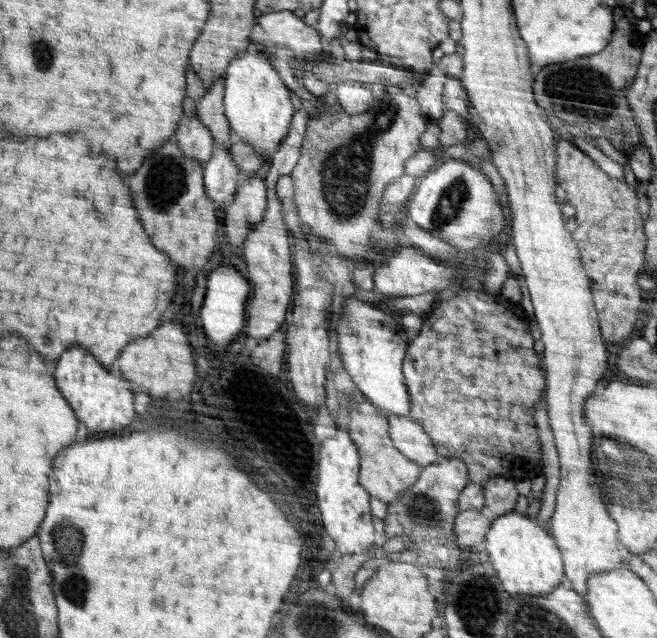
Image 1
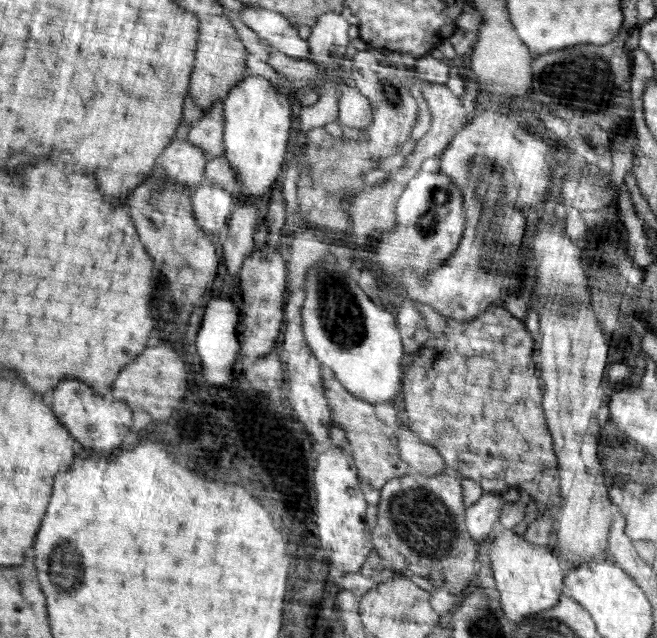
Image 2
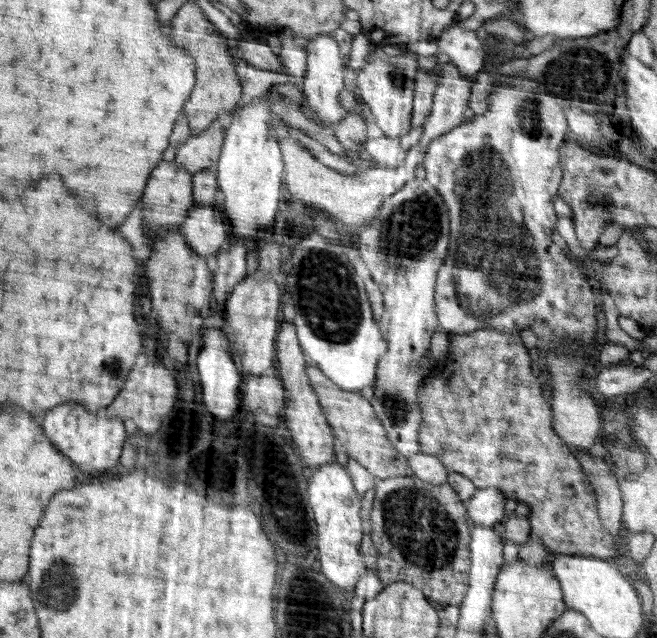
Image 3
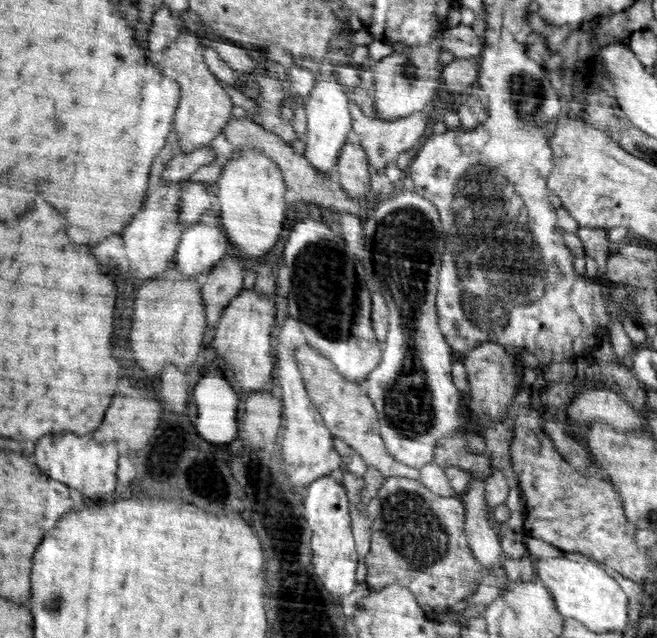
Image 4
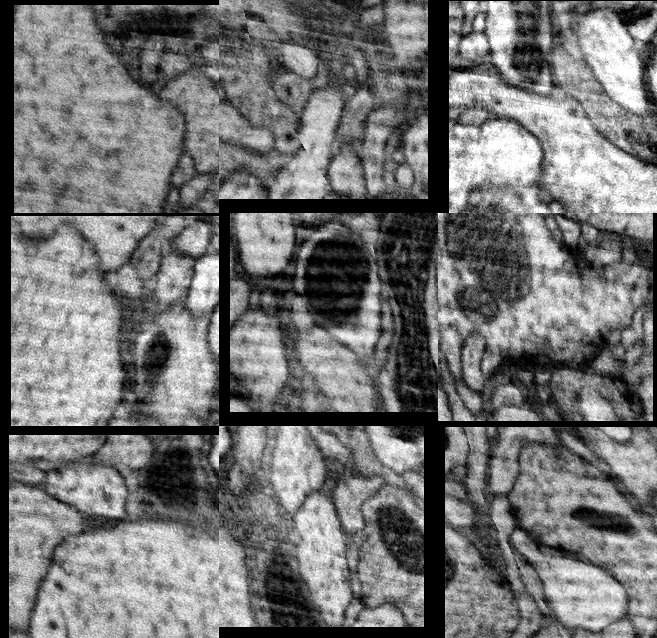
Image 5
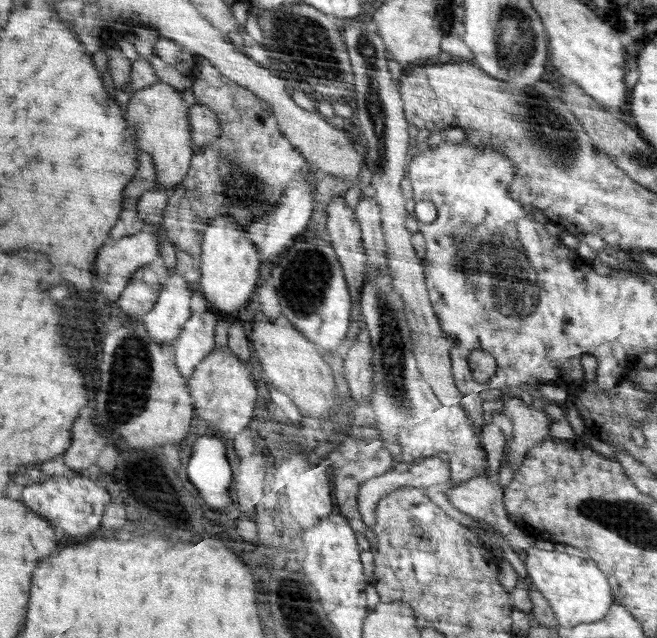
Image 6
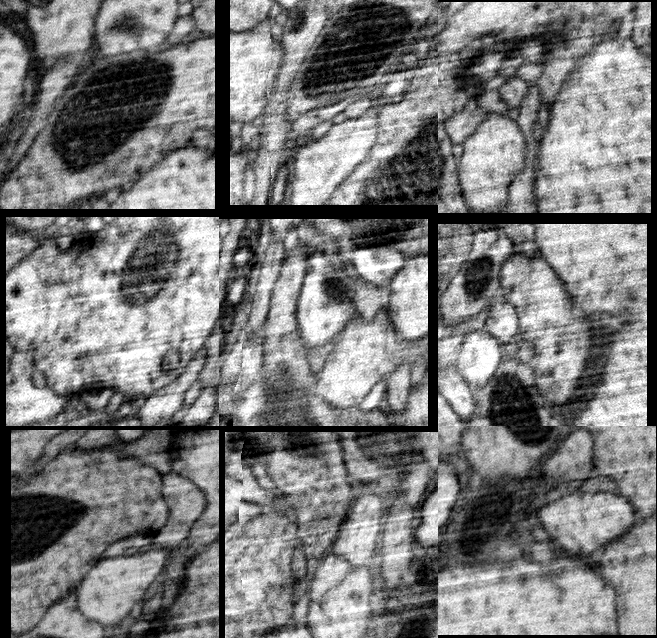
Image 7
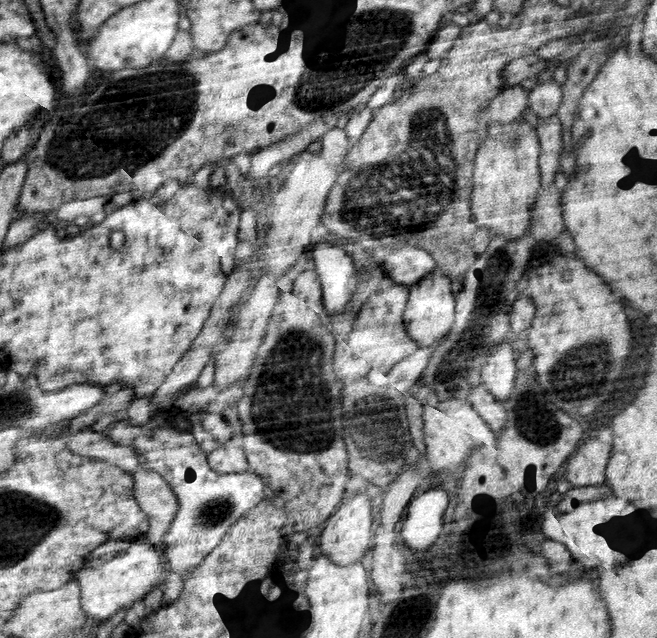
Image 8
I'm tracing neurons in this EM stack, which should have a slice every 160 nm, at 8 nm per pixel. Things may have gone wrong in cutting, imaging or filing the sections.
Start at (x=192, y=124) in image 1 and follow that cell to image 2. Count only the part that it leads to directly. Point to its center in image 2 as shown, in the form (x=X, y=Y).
(x=185, y=165)

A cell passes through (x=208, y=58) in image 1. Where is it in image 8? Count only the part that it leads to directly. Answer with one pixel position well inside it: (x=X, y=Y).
(x=506, y=171)

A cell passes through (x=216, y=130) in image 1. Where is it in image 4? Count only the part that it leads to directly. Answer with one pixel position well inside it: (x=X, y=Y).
(x=179, y=171)

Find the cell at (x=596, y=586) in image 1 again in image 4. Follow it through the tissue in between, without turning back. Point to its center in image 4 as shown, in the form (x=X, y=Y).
(x=583, y=592)

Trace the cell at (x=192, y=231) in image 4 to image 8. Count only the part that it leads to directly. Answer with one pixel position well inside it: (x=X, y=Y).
(x=499, y=374)

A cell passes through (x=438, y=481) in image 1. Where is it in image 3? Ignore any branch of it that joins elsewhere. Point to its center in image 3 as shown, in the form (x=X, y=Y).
(x=421, y=533)

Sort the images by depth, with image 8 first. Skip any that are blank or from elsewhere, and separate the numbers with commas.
8, 7, 6, 5, 4, 3, 2, 1

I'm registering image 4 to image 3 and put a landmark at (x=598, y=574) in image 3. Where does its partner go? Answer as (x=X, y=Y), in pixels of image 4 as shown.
(x=597, y=576)

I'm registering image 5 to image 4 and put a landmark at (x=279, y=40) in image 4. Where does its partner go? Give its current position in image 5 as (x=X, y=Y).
(x=272, y=7)

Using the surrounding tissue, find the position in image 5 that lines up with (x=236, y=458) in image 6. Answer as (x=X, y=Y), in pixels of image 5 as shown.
(x=233, y=447)

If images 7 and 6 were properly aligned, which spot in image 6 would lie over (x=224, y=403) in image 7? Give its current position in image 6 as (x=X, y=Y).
(x=415, y=410)

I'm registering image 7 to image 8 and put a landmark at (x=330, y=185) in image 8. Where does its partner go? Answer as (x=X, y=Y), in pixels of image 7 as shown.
(x=334, y=181)

